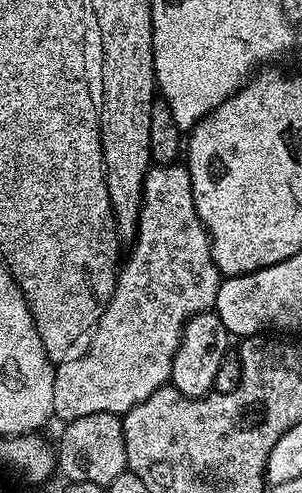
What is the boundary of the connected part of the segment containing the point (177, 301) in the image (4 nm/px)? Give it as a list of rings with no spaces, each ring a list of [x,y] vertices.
[[[152,165],[148,170],[143,181],[139,227],[128,250],[131,251],[128,254],[126,251],[111,302],[89,335],[87,351],[68,356],[55,366],[51,413],[56,419],[60,418],[60,423],[93,416],[93,412],[125,415],[157,388],[168,385],[173,356],[181,344],[185,324],[194,314],[208,313],[214,307],[221,275],[211,255],[211,237],[203,227],[201,216],[197,216],[197,204],[193,204],[193,184],[186,165]]]

